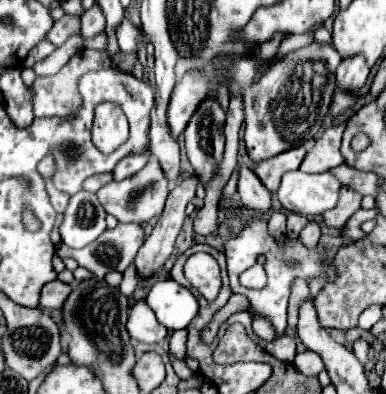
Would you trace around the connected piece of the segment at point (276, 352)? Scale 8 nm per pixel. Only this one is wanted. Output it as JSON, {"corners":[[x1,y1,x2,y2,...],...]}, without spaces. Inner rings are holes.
{"corners":[[283,336,283,340,273,340,273,342,261,342,263,350,267,350,275,358,285,358,285,362,293,362,295,358,295,340,289,336]]}

